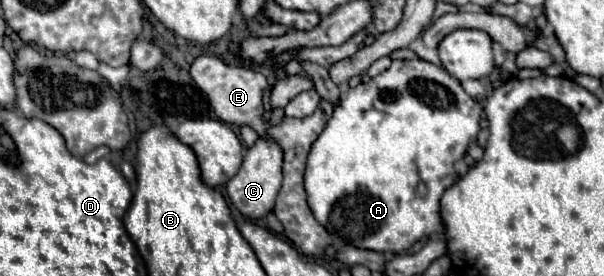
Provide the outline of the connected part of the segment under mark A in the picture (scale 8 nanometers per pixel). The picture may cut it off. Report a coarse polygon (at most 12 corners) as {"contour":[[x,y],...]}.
{"contour":[[392,61],[340,97],[304,189],[334,239],[402,253],[482,107]]}

